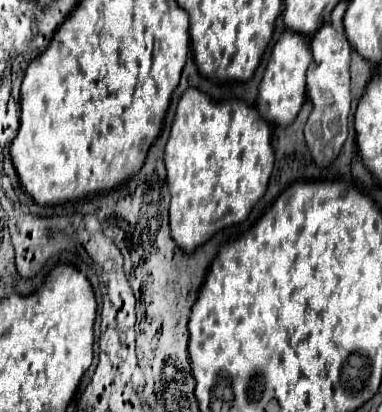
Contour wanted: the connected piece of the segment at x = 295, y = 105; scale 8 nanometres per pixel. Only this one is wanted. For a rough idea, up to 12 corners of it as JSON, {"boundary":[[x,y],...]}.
{"boundary":[[283,30],[259,84],[257,110],[287,126],[305,102],[311,50]]}

